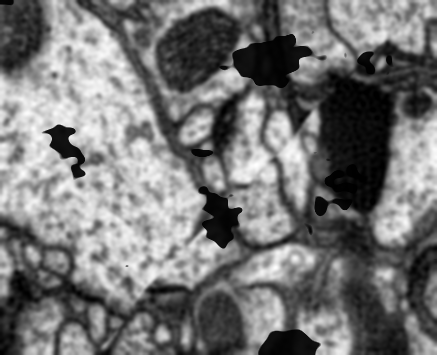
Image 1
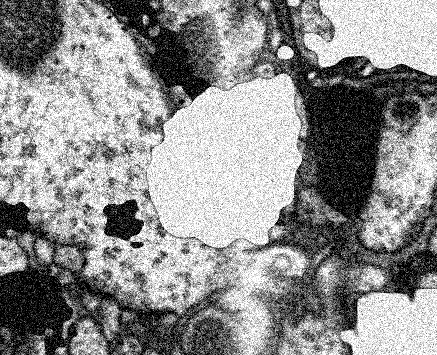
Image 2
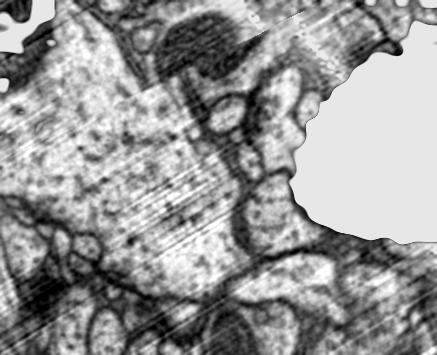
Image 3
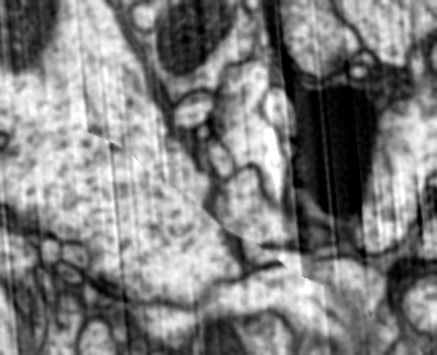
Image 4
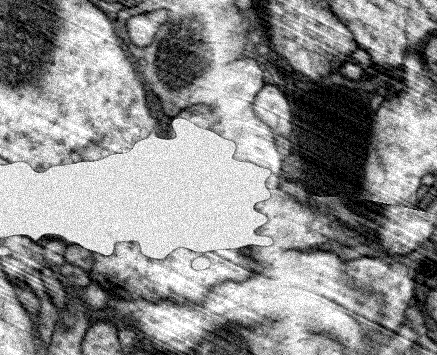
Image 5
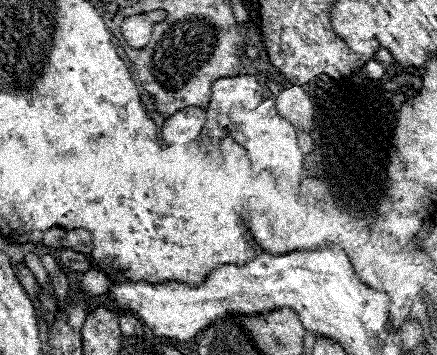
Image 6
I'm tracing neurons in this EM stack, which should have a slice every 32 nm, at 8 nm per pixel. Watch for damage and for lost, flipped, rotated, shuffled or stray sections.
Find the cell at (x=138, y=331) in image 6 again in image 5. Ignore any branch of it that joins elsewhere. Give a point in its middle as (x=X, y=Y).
(x=127, y=337)

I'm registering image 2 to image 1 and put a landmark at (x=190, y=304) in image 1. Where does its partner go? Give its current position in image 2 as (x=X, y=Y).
(x=179, y=327)

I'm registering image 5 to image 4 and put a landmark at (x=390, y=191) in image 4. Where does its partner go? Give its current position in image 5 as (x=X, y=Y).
(x=384, y=189)

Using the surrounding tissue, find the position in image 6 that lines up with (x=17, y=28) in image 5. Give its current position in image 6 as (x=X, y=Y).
(x=13, y=28)

